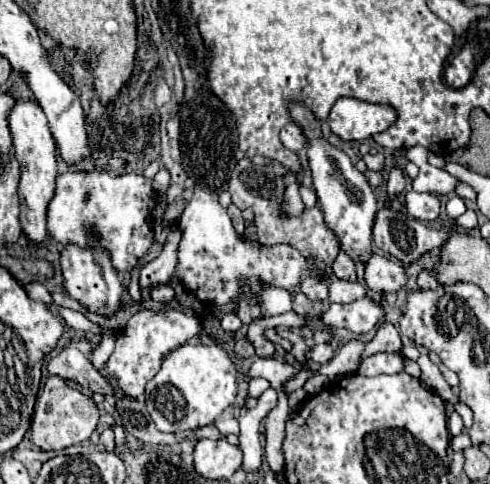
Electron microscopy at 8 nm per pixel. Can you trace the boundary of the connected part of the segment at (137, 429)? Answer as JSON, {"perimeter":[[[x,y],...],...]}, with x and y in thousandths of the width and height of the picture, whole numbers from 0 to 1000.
{"perimeter":[[[253,816],[253,824],[241,824],[237,849],[245,853],[245,862],[253,862],[249,878],[257,882],[257,890],[290,915],[351,919],[351,915],[367,915],[367,911],[384,907],[384,899],[327,895],[318,886],[318,878],[310,874],[310,862],[302,857],[294,829],[282,829],[282,824],[269,824],[269,820]]]}

